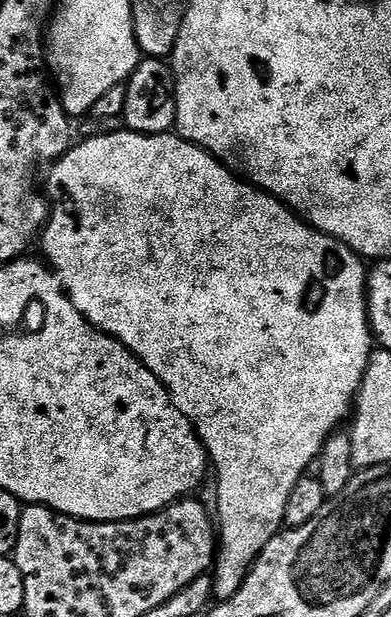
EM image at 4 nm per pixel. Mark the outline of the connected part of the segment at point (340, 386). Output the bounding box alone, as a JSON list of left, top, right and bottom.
[41,131,373,601]

